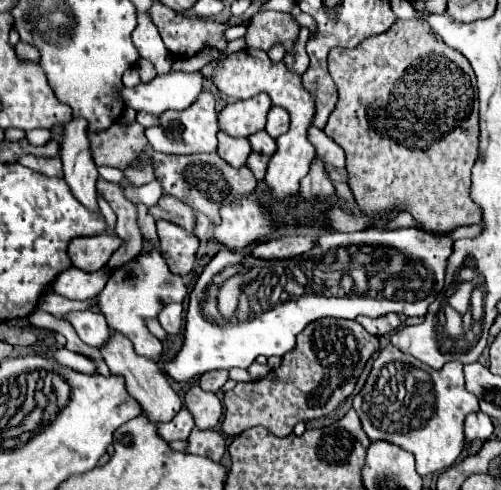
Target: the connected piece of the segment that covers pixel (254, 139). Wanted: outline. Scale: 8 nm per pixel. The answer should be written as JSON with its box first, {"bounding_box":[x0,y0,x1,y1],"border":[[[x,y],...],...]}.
{"bounding_box":[248,131,276,155],"border":[[[258,131],[254,133],[252,137],[248,137],[250,143],[252,143],[252,149],[256,153],[262,153],[262,155],[272,155],[276,151],[276,141],[266,133],[266,131]]]}

